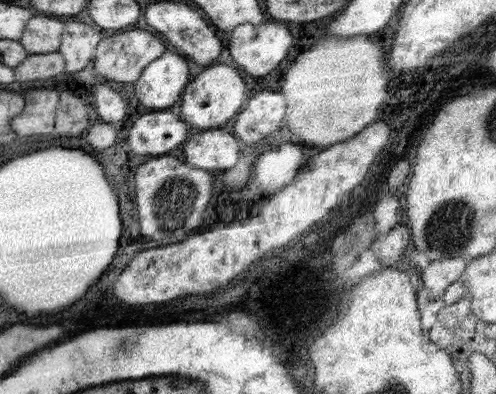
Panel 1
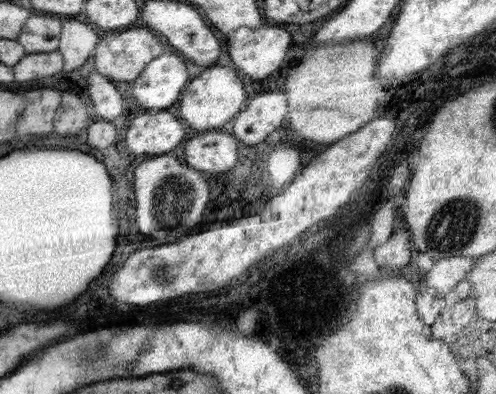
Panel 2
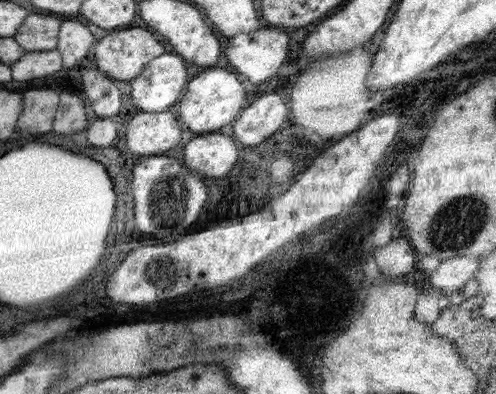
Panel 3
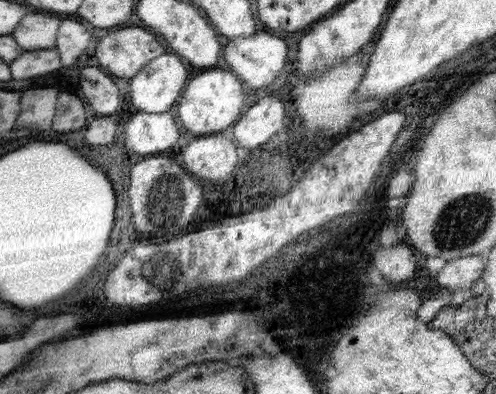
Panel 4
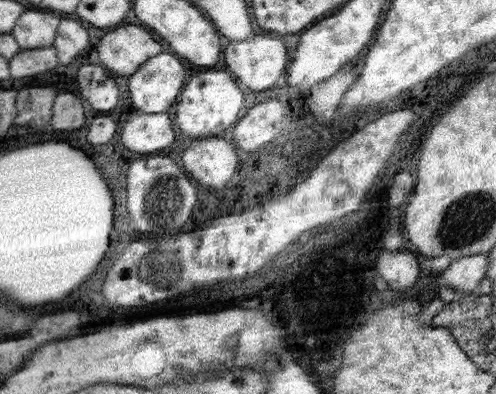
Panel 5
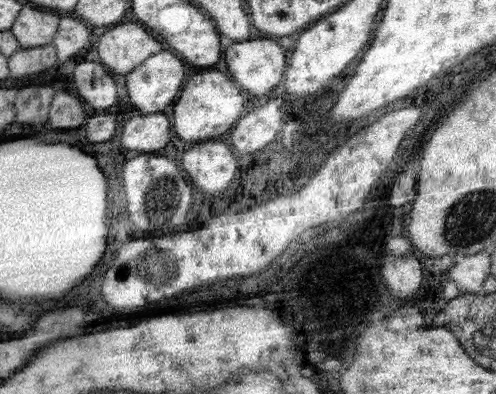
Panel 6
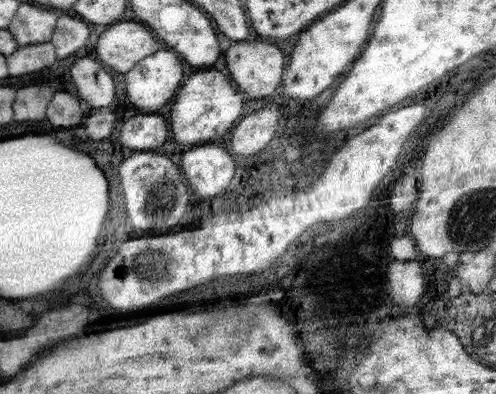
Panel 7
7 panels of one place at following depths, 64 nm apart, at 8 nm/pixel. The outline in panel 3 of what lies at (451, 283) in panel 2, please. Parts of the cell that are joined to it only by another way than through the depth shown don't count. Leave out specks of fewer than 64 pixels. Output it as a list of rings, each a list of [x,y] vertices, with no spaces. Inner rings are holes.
[[[451,258],[443,260],[435,272],[429,272],[429,282],[441,294],[463,290],[465,282],[473,280],[479,272],[479,258]]]

